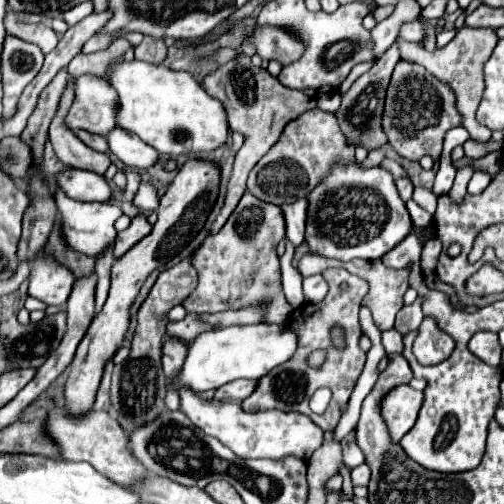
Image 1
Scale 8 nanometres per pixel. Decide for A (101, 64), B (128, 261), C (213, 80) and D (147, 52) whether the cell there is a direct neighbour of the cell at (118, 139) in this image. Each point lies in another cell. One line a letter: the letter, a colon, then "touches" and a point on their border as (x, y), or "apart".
A: apart
B: apart
C: apart
D: apart

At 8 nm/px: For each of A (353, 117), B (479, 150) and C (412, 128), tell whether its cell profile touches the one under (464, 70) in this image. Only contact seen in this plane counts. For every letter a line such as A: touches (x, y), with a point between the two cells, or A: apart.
A: touches (398, 49)
B: touches (480, 141)
C: touches (434, 77)

